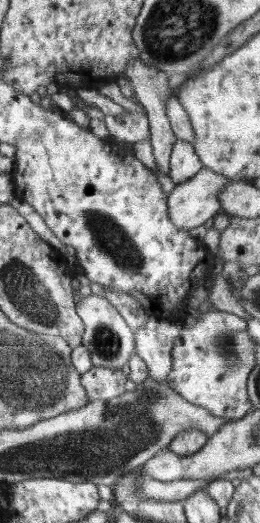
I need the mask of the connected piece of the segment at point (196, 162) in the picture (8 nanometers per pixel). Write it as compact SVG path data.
M177 140L171 158L171 177L170 181L177 185L189 181L201 171L204 166L202 159L196 152L194 142Z

